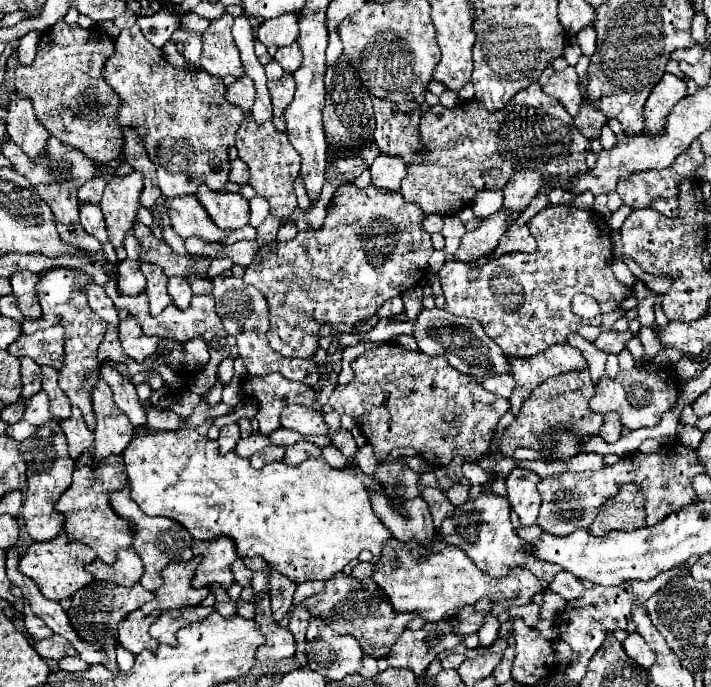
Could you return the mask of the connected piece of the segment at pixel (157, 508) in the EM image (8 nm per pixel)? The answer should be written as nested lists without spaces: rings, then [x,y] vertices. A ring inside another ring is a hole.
[[[178,429],[178,431],[162,431],[162,433],[148,433],[148,435],[138,435],[132,439],[132,443],[126,447],[124,451],[124,461],[126,461],[126,471],[128,471],[128,481],[130,481],[130,487],[132,487],[132,499],[138,503],[138,507],[148,513],[148,515],[162,515],[162,517],[170,517],[178,523],[182,523],[194,539],[200,539],[200,541],[210,541],[210,539],[216,539],[216,537],[230,537],[236,545],[236,553],[240,559],[244,557],[260,557],[264,559],[264,563],[272,565],[272,569],[276,571],[282,571],[284,577],[288,577],[290,581],[294,583],[304,583],[304,581],[328,581],[332,579],[336,573],[340,573],[352,559],[358,559],[358,555],[366,549],[370,551],[376,559],[380,559],[380,549],[382,545],[392,539],[392,533],[388,531],[388,527],[380,521],[380,517],[374,515],[372,511],[372,503],[370,503],[370,491],[374,493],[386,493],[382,483],[370,475],[364,475],[362,469],[354,463],[354,465],[346,465],[342,469],[332,469],[326,459],[318,457],[318,459],[308,459],[296,467],[292,465],[286,465],[282,461],[274,461],[270,465],[266,465],[264,469],[254,469],[250,465],[248,459],[242,459],[238,457],[234,451],[226,453],[226,455],[220,455],[218,453],[218,443],[216,441],[210,441],[208,437],[202,437],[198,435],[194,429]]]

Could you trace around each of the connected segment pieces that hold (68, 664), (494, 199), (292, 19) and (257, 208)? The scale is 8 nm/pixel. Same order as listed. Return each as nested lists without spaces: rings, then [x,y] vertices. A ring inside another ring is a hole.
[[[64,657],[60,661],[60,669],[64,669],[64,671],[86,671],[88,665],[80,657]]]
[[[502,191],[476,193],[476,197],[472,201],[472,211],[476,213],[476,217],[486,217],[486,215],[490,217],[500,207],[502,207]]]
[[[284,13],[282,17],[268,19],[264,25],[258,27],[256,37],[266,47],[270,47],[270,45],[284,47],[284,45],[294,43],[298,37],[298,15],[296,13]]]
[[[254,195],[250,199],[250,225],[258,227],[270,213],[270,205],[266,203],[266,199],[262,199],[260,195]]]

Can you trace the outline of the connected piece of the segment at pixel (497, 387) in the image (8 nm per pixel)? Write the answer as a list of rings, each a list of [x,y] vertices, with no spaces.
[[[512,375],[486,377],[486,381],[482,381],[482,387],[488,389],[490,393],[494,393],[496,397],[510,397],[514,391],[514,377]]]

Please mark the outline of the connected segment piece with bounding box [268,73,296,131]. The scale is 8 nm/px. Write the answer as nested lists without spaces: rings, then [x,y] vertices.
[[[284,73],[282,79],[270,81],[268,83],[272,105],[274,105],[274,125],[278,131],[286,131],[286,119],[284,119],[284,109],[292,103],[294,91],[296,91],[296,81],[292,73]]]

